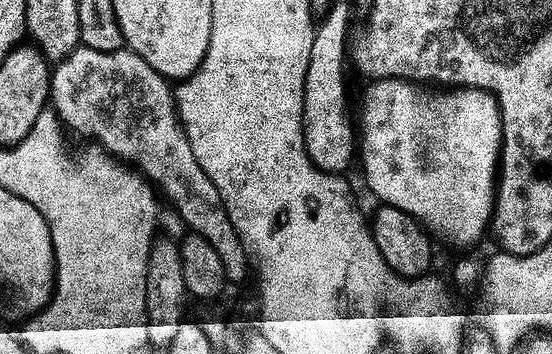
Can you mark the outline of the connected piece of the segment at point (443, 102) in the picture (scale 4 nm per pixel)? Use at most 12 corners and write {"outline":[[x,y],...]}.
{"outline":[[372,80],[358,160],[380,204],[468,248],[489,231],[496,97]]}

